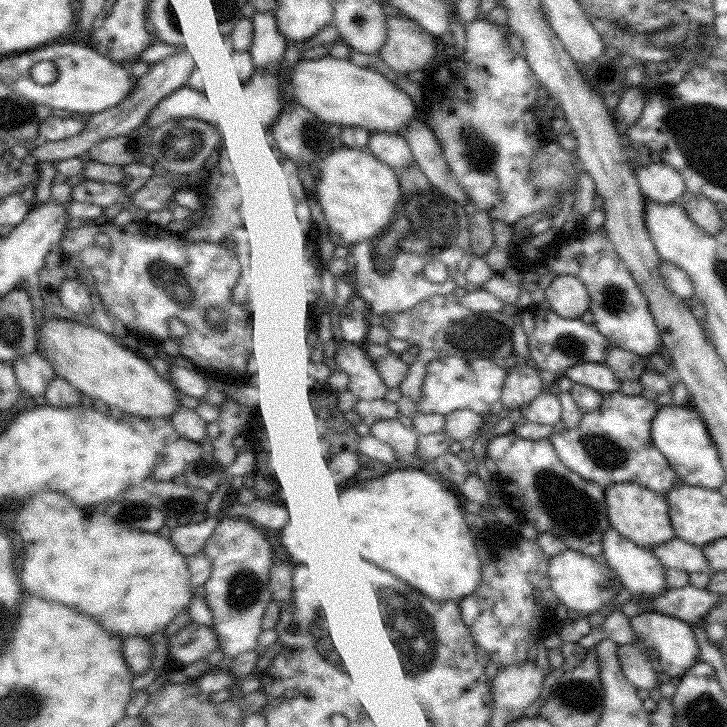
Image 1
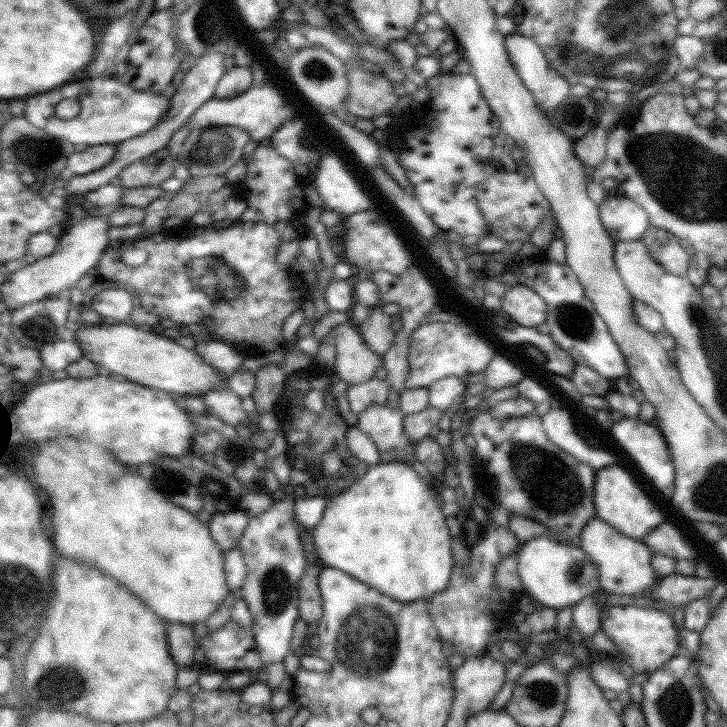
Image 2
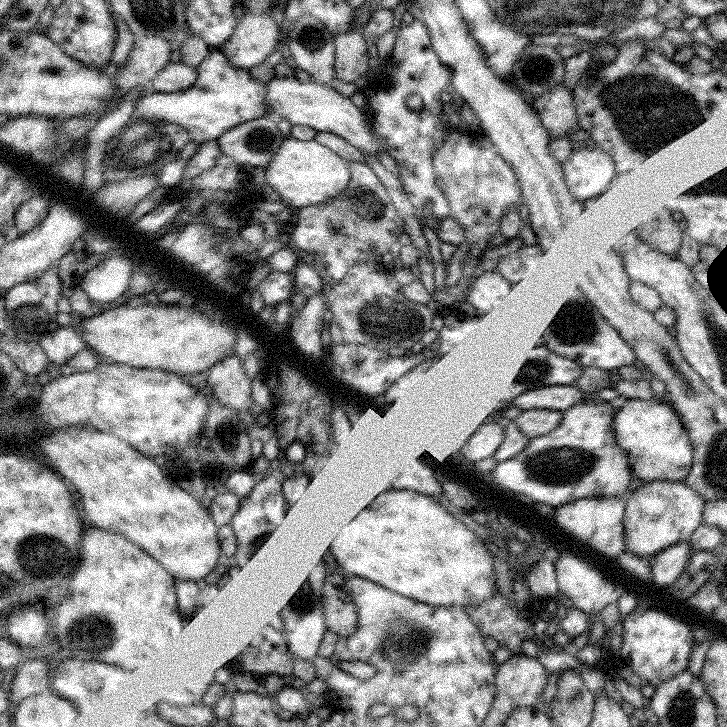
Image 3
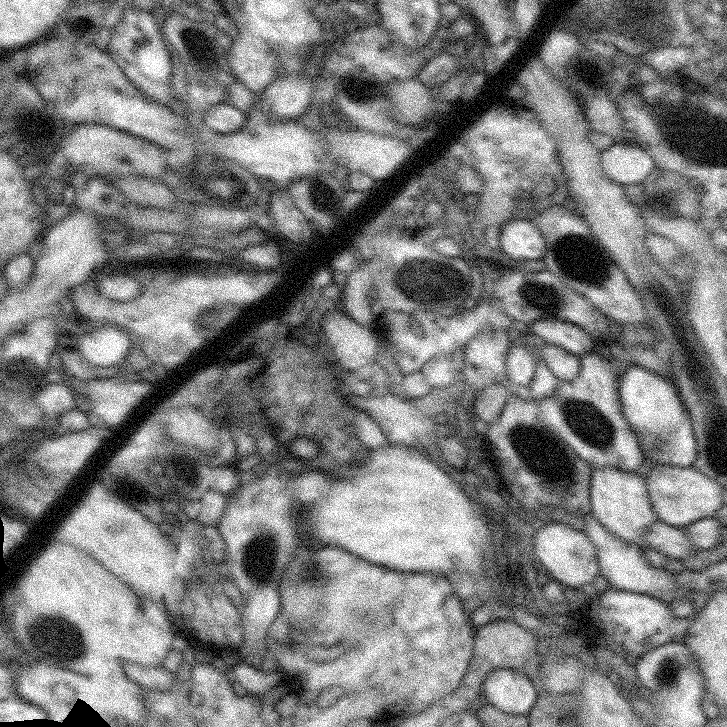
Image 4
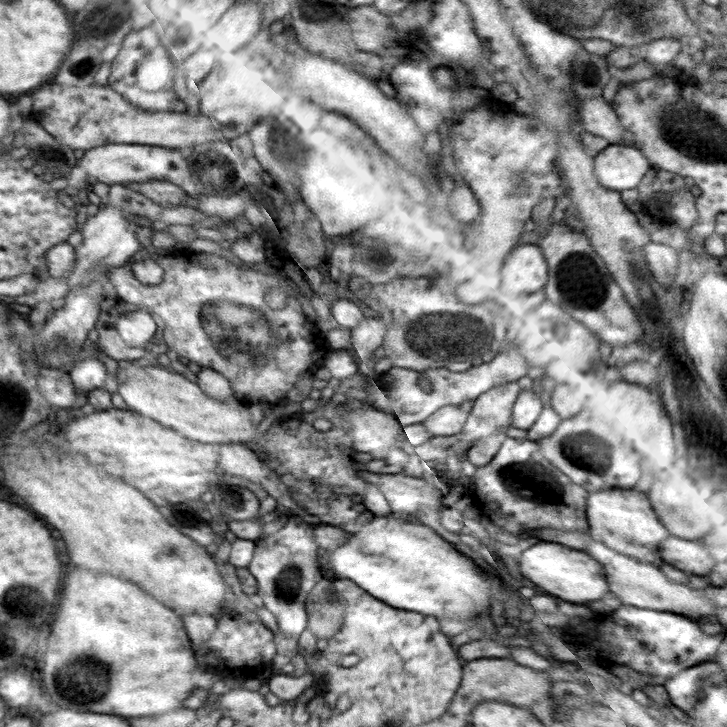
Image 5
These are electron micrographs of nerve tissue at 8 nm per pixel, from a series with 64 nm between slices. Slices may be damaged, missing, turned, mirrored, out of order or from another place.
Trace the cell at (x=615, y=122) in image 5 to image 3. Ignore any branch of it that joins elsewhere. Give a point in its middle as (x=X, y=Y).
(x=556, y=111)

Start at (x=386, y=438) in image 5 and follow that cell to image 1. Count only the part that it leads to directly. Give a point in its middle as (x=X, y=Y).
(x=365, y=384)

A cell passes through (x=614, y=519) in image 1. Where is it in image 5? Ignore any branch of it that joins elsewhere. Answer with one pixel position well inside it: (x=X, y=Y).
(x=622, y=522)

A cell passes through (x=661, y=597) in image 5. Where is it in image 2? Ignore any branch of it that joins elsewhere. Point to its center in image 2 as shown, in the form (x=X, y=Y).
(x=625, y=565)

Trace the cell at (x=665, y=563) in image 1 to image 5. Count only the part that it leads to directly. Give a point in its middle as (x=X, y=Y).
(x=687, y=556)

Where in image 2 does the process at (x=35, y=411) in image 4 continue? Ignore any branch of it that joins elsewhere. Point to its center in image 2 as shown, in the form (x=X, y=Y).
(x=21, y=361)

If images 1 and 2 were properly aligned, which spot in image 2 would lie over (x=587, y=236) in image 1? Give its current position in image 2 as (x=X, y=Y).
(x=546, y=259)

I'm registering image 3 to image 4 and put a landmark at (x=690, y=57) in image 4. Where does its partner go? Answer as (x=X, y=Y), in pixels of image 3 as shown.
(x=654, y=29)

